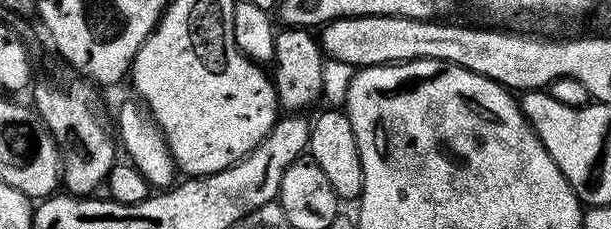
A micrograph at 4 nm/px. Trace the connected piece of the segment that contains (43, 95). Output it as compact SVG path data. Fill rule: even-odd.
M47 80L38 82L31 88L31 104L61 151L62 185L70 195L79 198L94 195L94 191L108 179L111 166L117 162L116 141L92 111L95 106L94 89L83 82L77 82L81 84L73 84L69 88L55 88Z

